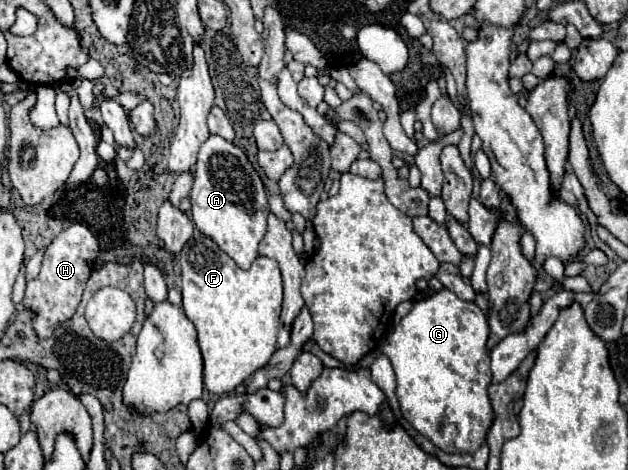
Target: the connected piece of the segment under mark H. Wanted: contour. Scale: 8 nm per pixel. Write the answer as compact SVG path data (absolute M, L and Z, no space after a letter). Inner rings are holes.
M74 223L68 229L60 231L52 243L46 247L40 275L26 285L26 297L24 307L30 307L36 311L34 317L34 329L38 337L46 339L54 333L56 325L70 319L82 299L82 291L86 287L86 281L90 277L92 265L98 257L98 239L92 235L92 231L82 225Z

